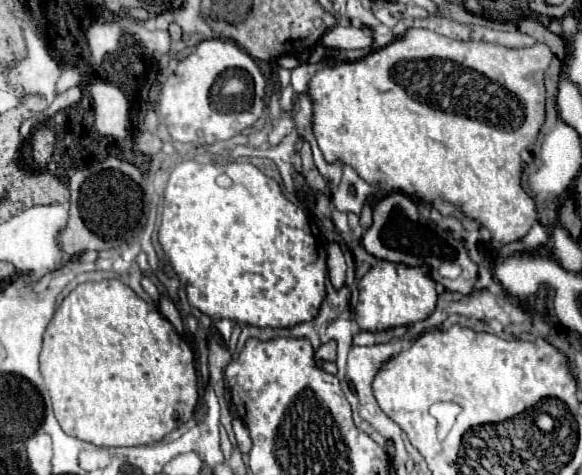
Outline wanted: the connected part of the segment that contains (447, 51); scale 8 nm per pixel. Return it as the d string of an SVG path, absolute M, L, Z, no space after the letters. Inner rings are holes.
M408 29L408 33L404 37L396 39L394 43L390 43L378 51L372 51L368 57L364 57L360 61L326 65L312 75L310 85L308 85L308 95L312 97L312 103L314 103L314 135L318 139L320 151L324 153L326 161L338 159L342 163L352 165L362 179L366 179L368 183L378 183L382 193L390 193L396 189L396 191L402 191L420 201L434 201L440 197L444 201L462 205L462 211L468 217L480 221L484 227L488 227L496 241L500 241L500 243L520 241L530 231L530 227L538 221L536 201L532 201L532 197L522 187L522 169L524 169L522 165L524 163L522 163L520 153L528 145L536 143L540 127L546 121L546 111L544 111L546 91L544 91L542 75L548 69L550 59L552 59L550 49L540 43L534 47L528 47L528 49L508 49L508 47L490 45L484 41L454 41L450 37L432 33L428 29ZM424 97L438 97L438 109L434 105L426 103Z

